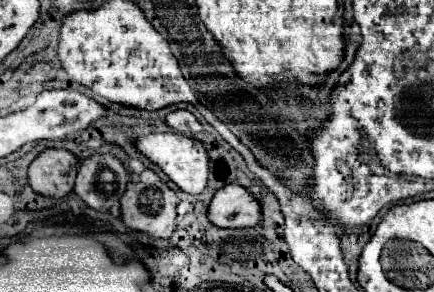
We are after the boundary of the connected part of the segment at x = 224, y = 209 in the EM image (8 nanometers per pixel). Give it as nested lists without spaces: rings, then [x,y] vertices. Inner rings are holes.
[[[237,183],[225,185],[215,193],[207,215],[217,227],[253,227],[263,217],[259,201]]]

